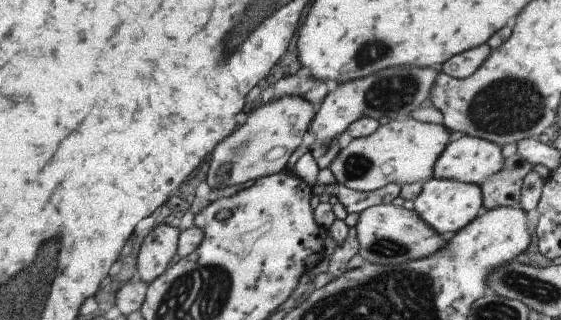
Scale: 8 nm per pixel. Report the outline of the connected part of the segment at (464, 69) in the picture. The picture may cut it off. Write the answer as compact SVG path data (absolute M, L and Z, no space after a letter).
M488 44L477 46L476 48L464 51L463 53L453 56L439 67L441 72L448 76L465 79L472 76L482 63L488 58L492 48Z

